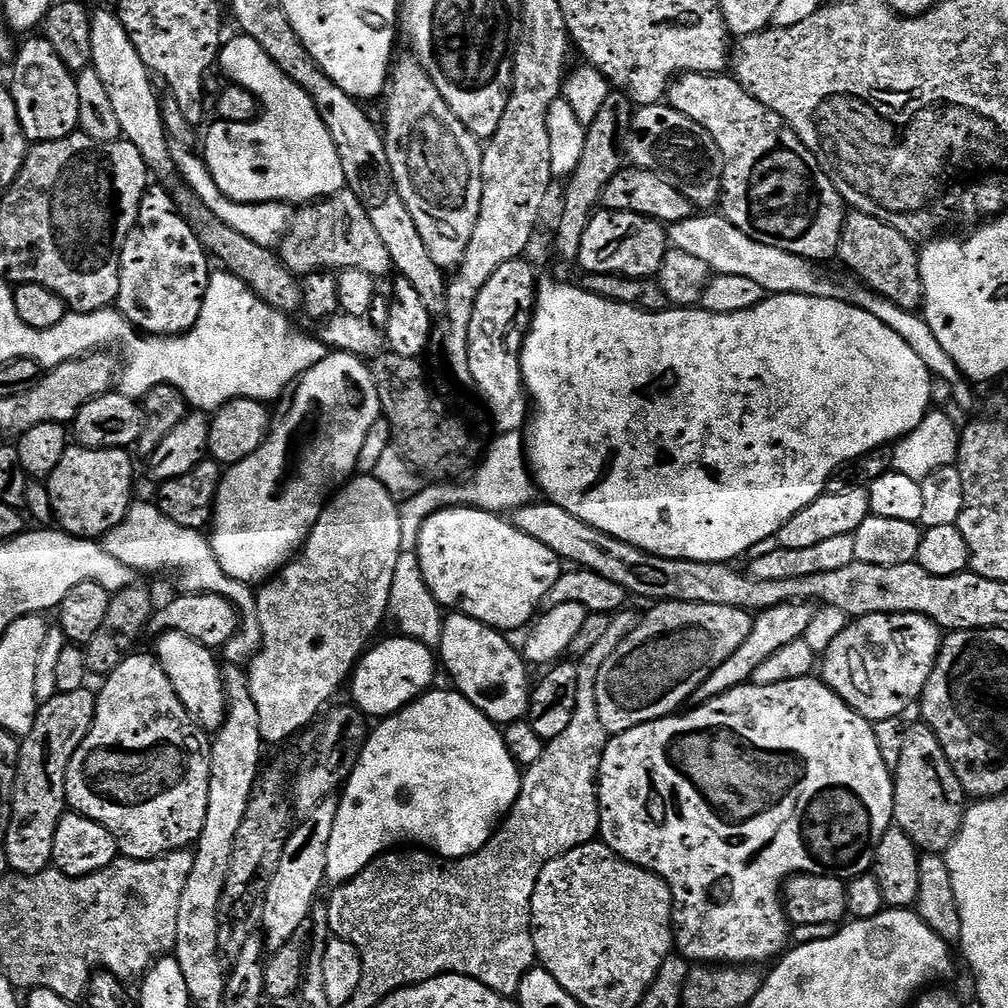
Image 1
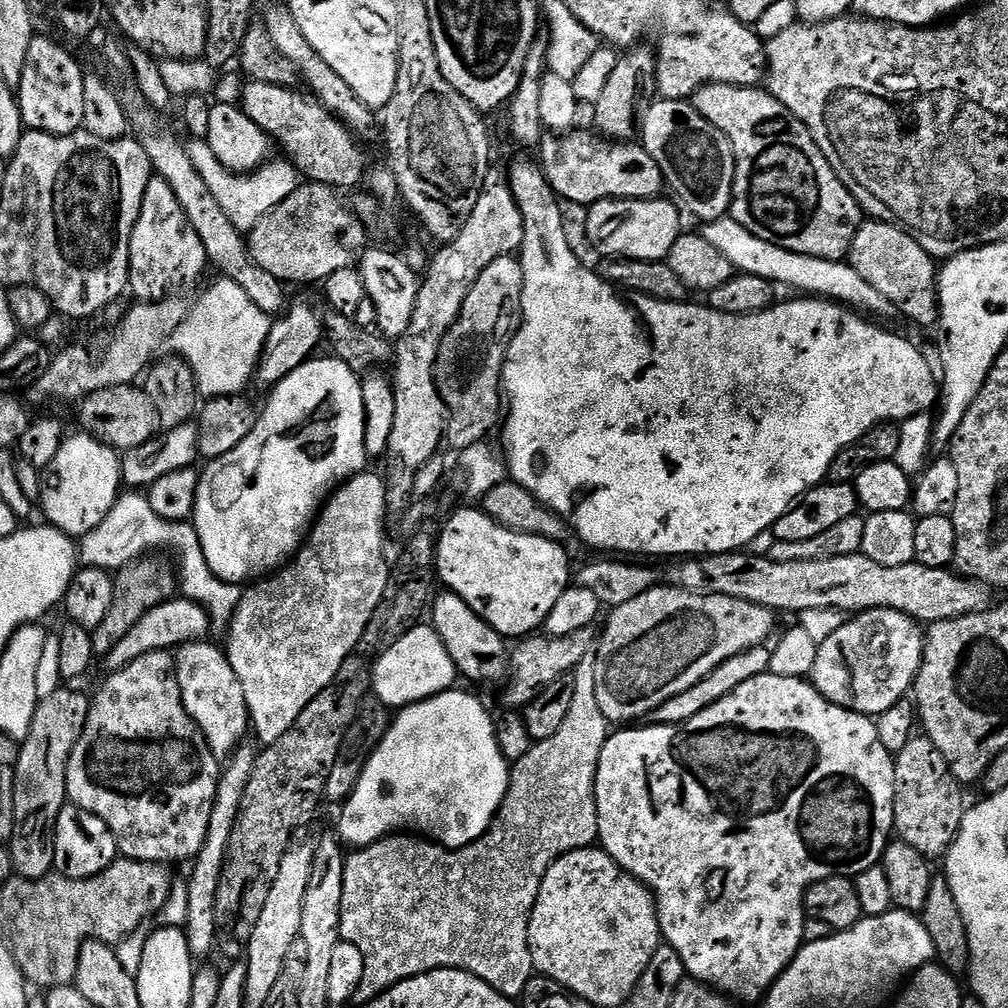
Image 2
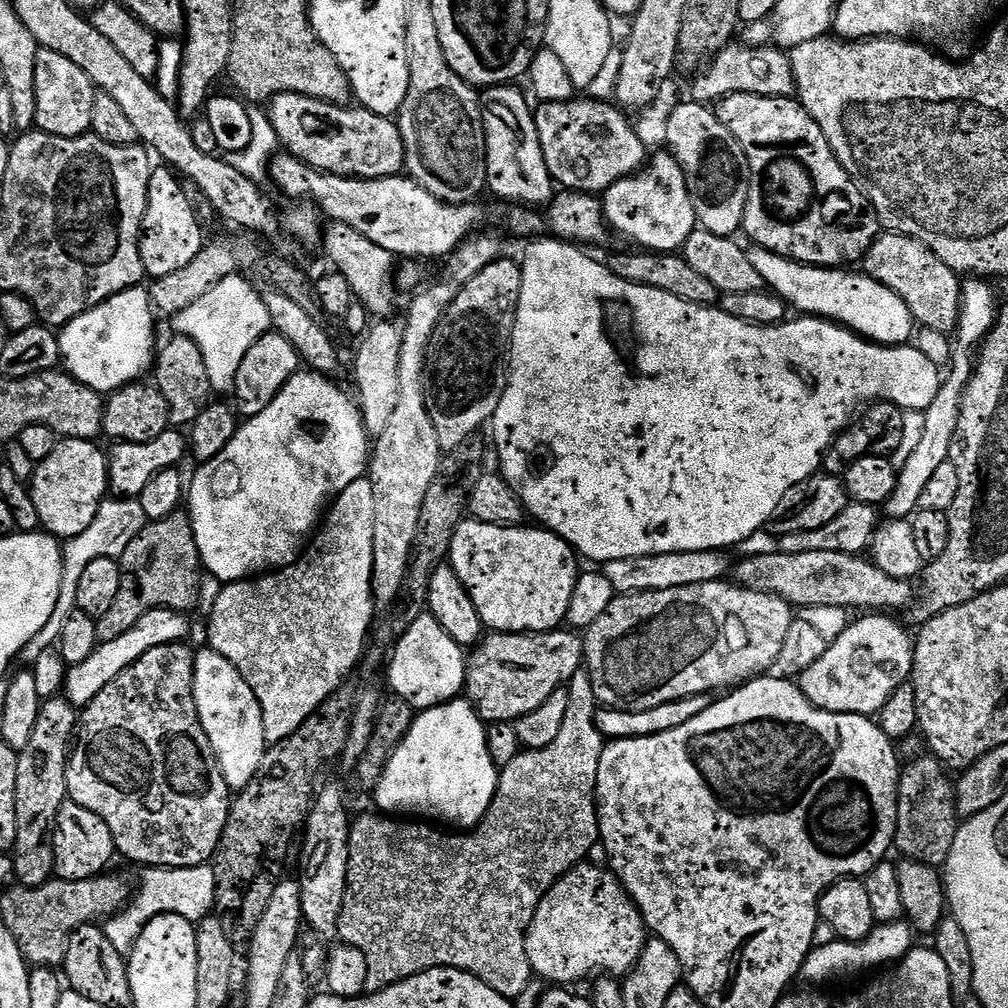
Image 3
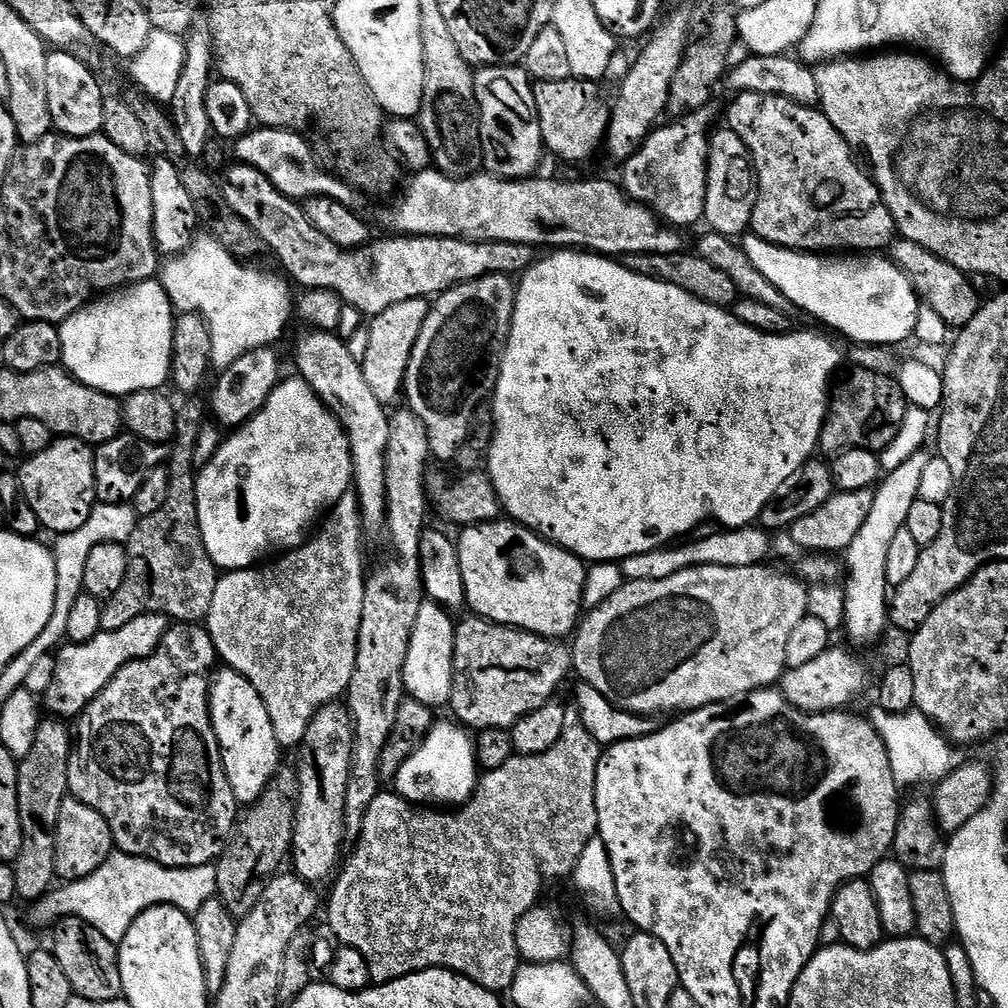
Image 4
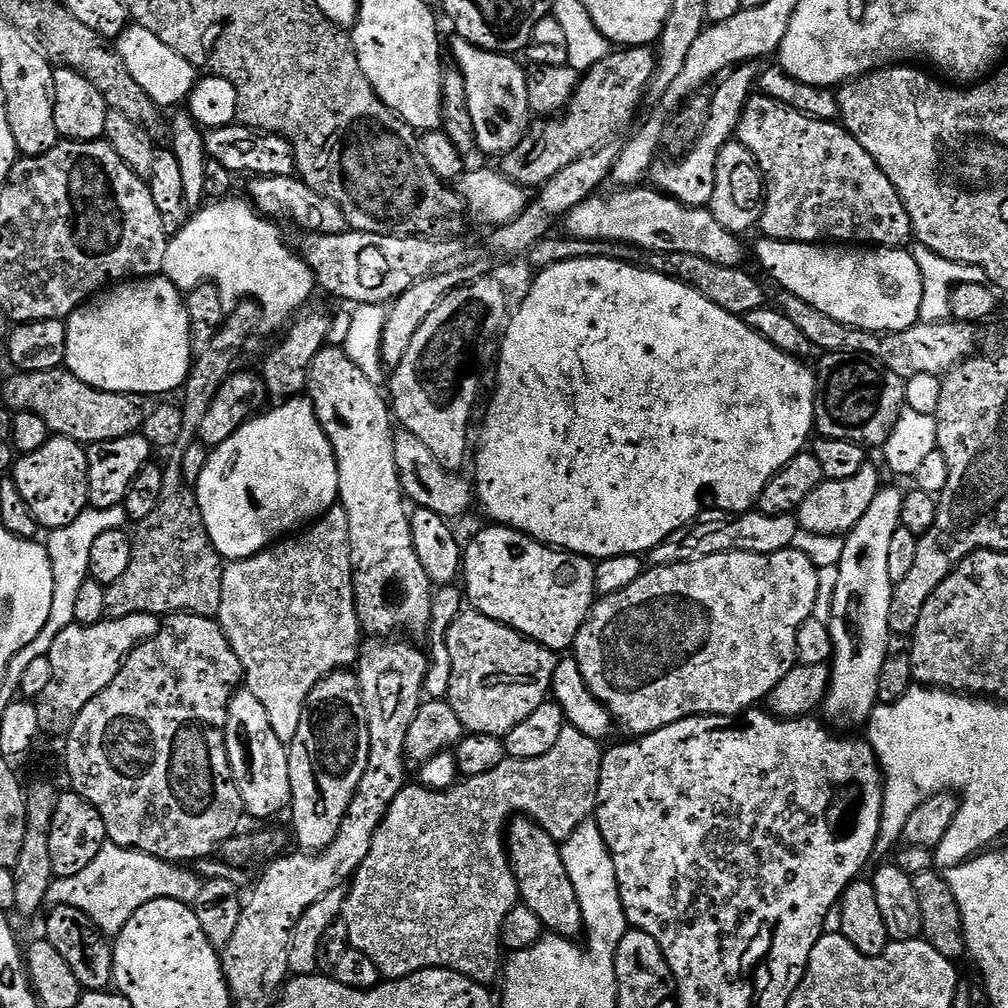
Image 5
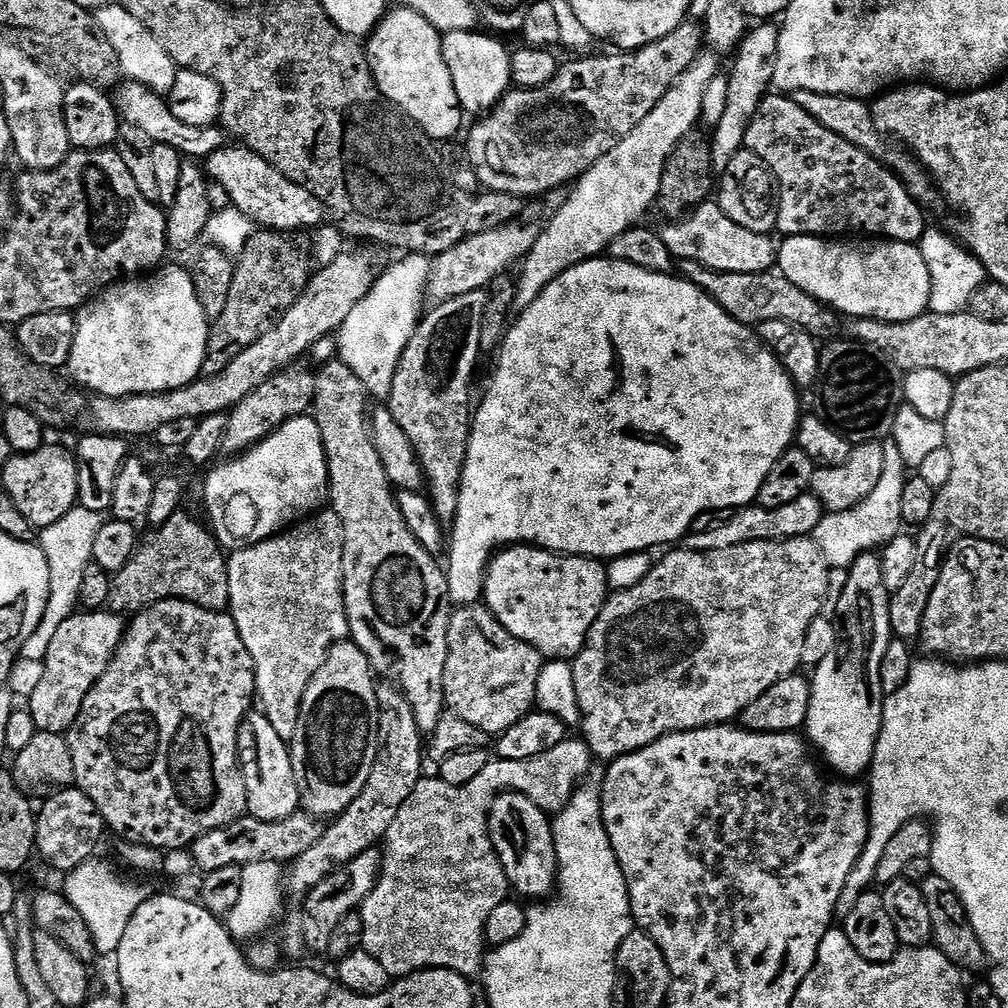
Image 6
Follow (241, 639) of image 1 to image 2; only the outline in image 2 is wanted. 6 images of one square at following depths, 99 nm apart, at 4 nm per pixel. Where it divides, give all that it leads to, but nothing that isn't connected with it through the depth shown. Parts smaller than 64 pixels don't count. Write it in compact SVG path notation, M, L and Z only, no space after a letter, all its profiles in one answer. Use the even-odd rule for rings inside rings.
M136 490L125 491L110 510L110 514L106 514L104 521L94 530L87 532L79 541L78 560L81 565L89 568L119 570L134 560L147 557L149 553L159 553L156 552L159 548L165 548L166 551L176 555L178 588L183 599L193 600L195 604L200 604L208 611L210 632L213 637L215 635L220 638L227 637L228 626L238 610L241 585L219 580L206 562L206 554L202 550L195 527L188 522L175 524L158 518L158 514L150 510L147 495Z

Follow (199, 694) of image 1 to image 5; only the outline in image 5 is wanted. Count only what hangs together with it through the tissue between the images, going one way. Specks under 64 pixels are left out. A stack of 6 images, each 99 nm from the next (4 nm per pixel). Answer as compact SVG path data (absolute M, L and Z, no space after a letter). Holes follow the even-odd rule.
M247 690L237 691L228 707L228 721L224 731L226 754L232 767L232 777L240 791L245 813L256 820L268 820L287 809L292 802L288 750L266 718L262 702Z

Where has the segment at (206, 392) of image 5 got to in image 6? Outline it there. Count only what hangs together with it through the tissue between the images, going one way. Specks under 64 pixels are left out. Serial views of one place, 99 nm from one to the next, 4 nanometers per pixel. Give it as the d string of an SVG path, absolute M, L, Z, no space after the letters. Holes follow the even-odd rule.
M260 230L253 235L252 239L244 245L244 251L239 253L235 261L236 273L234 282L230 286L230 302L226 302L222 310L222 318L211 321L208 333L208 353L204 359L203 371L208 374L215 374L226 370L246 346L254 346L266 330L270 330L276 325L277 320L284 315L284 312L294 306L294 302L304 292L304 288L309 282L310 271L308 272L308 256L295 244L295 239L289 238L283 232L271 230ZM188 510L174 514L160 528L151 533L153 536L143 541L136 549L136 556L121 572L112 576L112 589L108 599L108 608L117 614L135 614L143 612L152 604L163 600L185 600L191 604L202 606L211 612L223 612L228 608L230 598L230 582L228 581L228 561L225 549L220 547L216 537L212 535L207 523L195 520Z

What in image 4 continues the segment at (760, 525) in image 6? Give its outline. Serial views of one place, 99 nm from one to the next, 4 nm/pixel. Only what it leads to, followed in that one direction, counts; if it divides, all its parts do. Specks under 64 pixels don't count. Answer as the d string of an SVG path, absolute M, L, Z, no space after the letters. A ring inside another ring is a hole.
M759 526L746 528L729 528L716 530L701 540L689 539L687 542L676 542L671 546L655 548L642 554L627 556L619 561L625 581L654 582L662 578L670 578L670 574L678 574L682 570L690 570L698 566L754 566L764 564L769 559L769 533Z

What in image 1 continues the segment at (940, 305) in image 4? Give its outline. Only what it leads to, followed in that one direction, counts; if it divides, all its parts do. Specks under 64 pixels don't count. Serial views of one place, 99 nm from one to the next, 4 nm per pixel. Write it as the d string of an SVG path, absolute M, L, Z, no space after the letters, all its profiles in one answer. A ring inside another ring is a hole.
M849 211L844 221L838 260L861 276L867 287L890 302L909 310L919 309L923 305L920 253L917 245L906 234L894 230L894 226L865 212Z

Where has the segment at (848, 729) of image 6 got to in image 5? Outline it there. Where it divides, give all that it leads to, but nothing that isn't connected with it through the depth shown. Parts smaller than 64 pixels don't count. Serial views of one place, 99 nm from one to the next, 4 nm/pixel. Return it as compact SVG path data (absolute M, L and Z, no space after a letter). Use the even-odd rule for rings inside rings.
M881 487L880 493L874 498L874 502L870 502L870 510L866 510L866 514L862 514L862 518L855 524L851 532L847 533L844 540L844 553L840 559L838 574L838 586L834 590L833 608L830 627L832 629L832 658L830 661L830 683L828 686L828 694L824 697L822 712L832 719L831 727L836 730L844 730L840 728L856 728L867 725L868 719L872 717L872 711L876 709L880 695L878 694L878 682L882 678L882 666L886 662L886 658L890 654L888 648L888 640L890 641L890 633L888 631L888 619L890 618L890 598L892 597L892 589L894 587L890 578L890 538L894 538L894 534L902 527L900 523L900 515L902 514L902 502L904 501L904 492L901 489Z

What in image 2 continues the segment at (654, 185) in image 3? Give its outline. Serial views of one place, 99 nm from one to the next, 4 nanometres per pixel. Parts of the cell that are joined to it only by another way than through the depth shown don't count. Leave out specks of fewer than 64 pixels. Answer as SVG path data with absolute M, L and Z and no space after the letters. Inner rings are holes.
M664 199L600 200L591 205L587 209L588 221L584 224L589 242L604 258L667 261L674 242L682 235L682 228L681 209L671 199Z

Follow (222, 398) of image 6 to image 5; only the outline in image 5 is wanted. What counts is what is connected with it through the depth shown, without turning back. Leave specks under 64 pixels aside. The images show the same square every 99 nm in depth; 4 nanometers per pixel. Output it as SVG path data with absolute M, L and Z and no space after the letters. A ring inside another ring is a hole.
M64 366L12 374L4 384L3 403L16 412L38 414L38 418L46 422L49 433L77 440L85 446L137 435L144 427L144 418L150 408L149 401L143 396L98 390L79 380Z

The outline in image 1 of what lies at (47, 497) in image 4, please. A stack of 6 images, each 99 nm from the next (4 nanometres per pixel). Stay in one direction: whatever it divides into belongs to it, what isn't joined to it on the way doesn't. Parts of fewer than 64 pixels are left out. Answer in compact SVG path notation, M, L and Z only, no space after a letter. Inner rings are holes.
M70 446L46 481L55 523L70 536L102 538L125 520L134 503L132 454L122 448Z

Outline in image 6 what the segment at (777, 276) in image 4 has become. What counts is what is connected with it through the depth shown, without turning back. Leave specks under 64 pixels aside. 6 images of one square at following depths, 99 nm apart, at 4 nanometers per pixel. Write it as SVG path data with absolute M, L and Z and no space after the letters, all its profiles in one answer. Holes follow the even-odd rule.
M789 236L781 239L777 249L777 269L780 274L787 278L788 281L798 286L799 289L805 290L808 294L816 300L822 301L824 304L832 308L833 311L846 314L845 317L856 319L858 317L870 317L873 320L880 321L912 321L914 318L921 315L921 313L929 309L930 298L930 270L926 270L926 262L922 258L919 247L916 244L898 243L896 240L854 240L846 248L845 243L831 240L828 238L821 238L819 236Z

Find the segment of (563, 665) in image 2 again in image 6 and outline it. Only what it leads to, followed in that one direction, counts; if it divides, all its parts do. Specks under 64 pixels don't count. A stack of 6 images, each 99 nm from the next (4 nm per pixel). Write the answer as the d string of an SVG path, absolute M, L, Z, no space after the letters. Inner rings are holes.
M479 603L457 607L448 627L448 653L444 671L444 703L451 715L499 734L510 730L536 704L538 678L546 660L540 651L515 640L494 613Z

